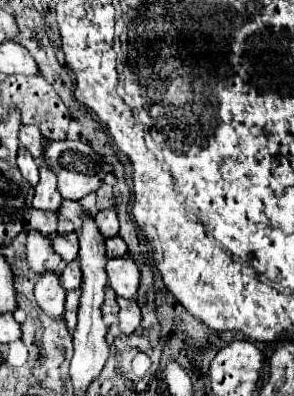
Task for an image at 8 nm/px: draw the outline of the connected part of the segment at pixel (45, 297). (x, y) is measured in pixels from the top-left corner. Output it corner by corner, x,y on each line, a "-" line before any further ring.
57,271
41,273
39,281
35,283
35,299
47,315
51,315
51,317
63,315
65,289
61,287
61,279
59,279

